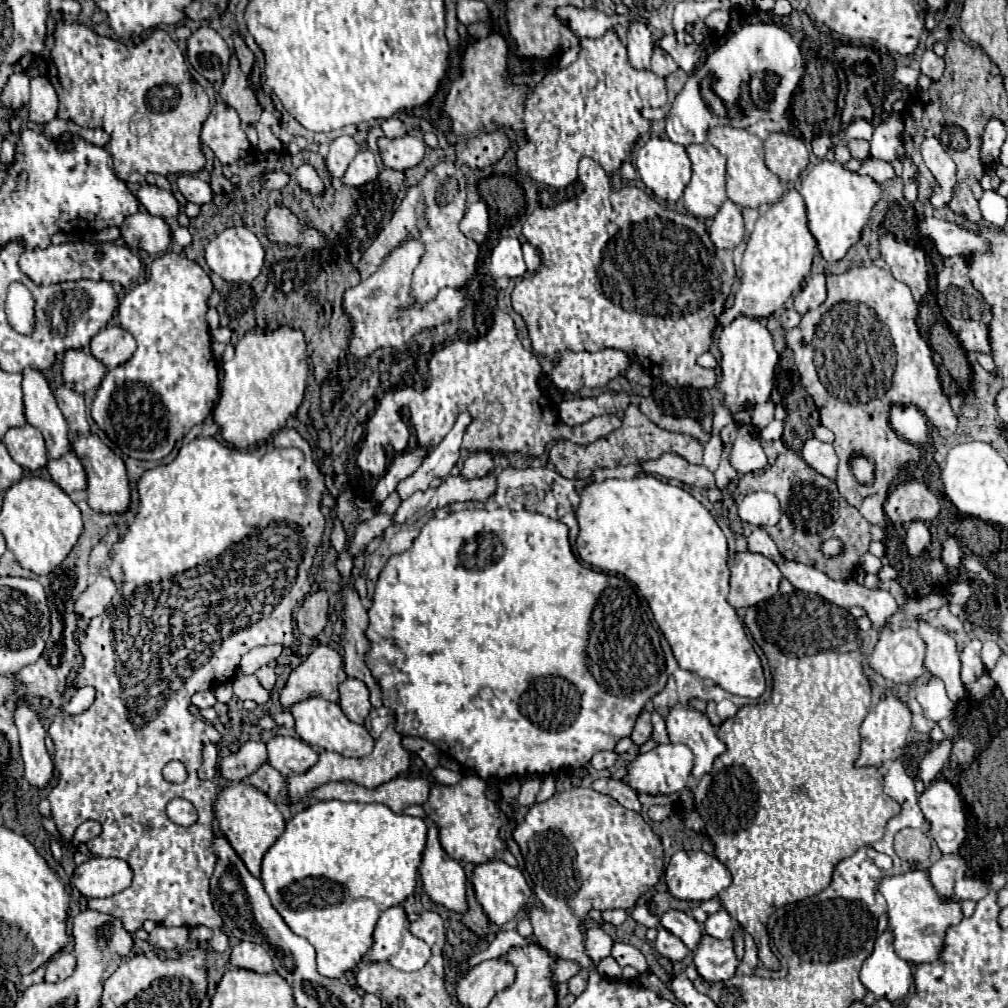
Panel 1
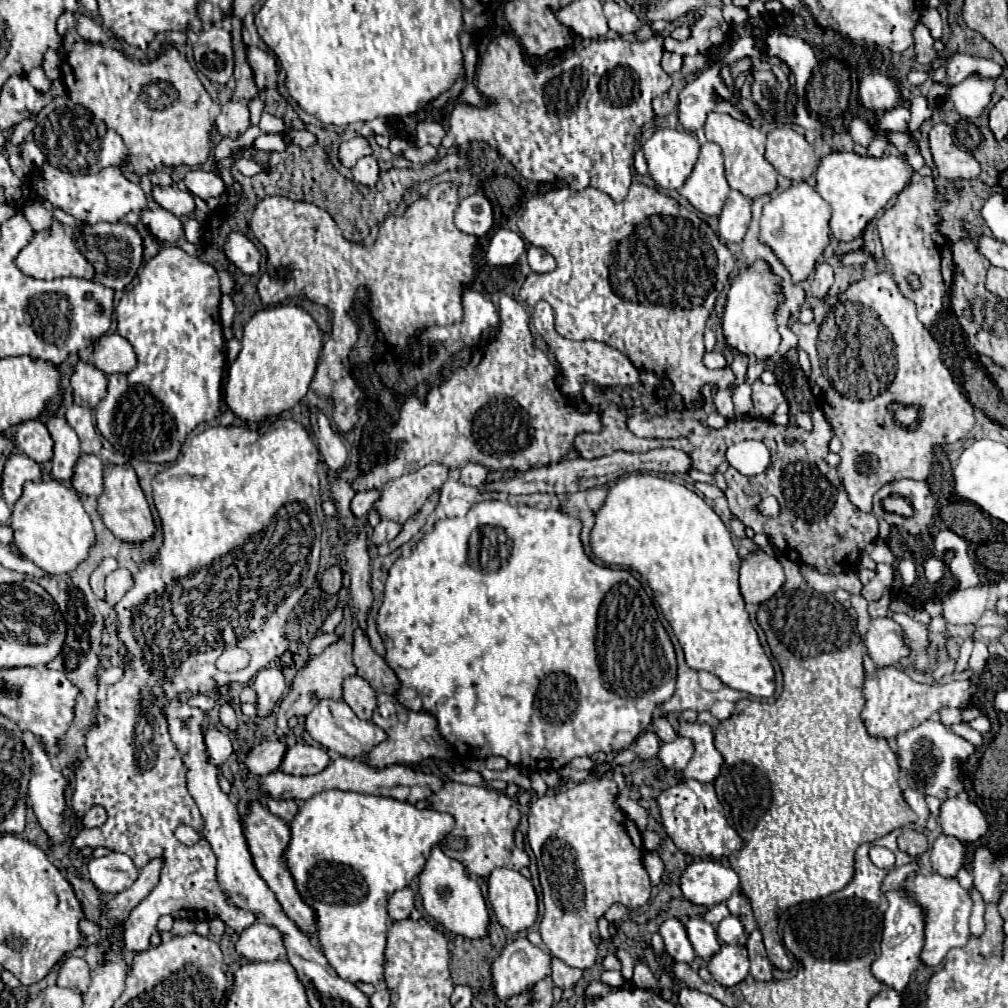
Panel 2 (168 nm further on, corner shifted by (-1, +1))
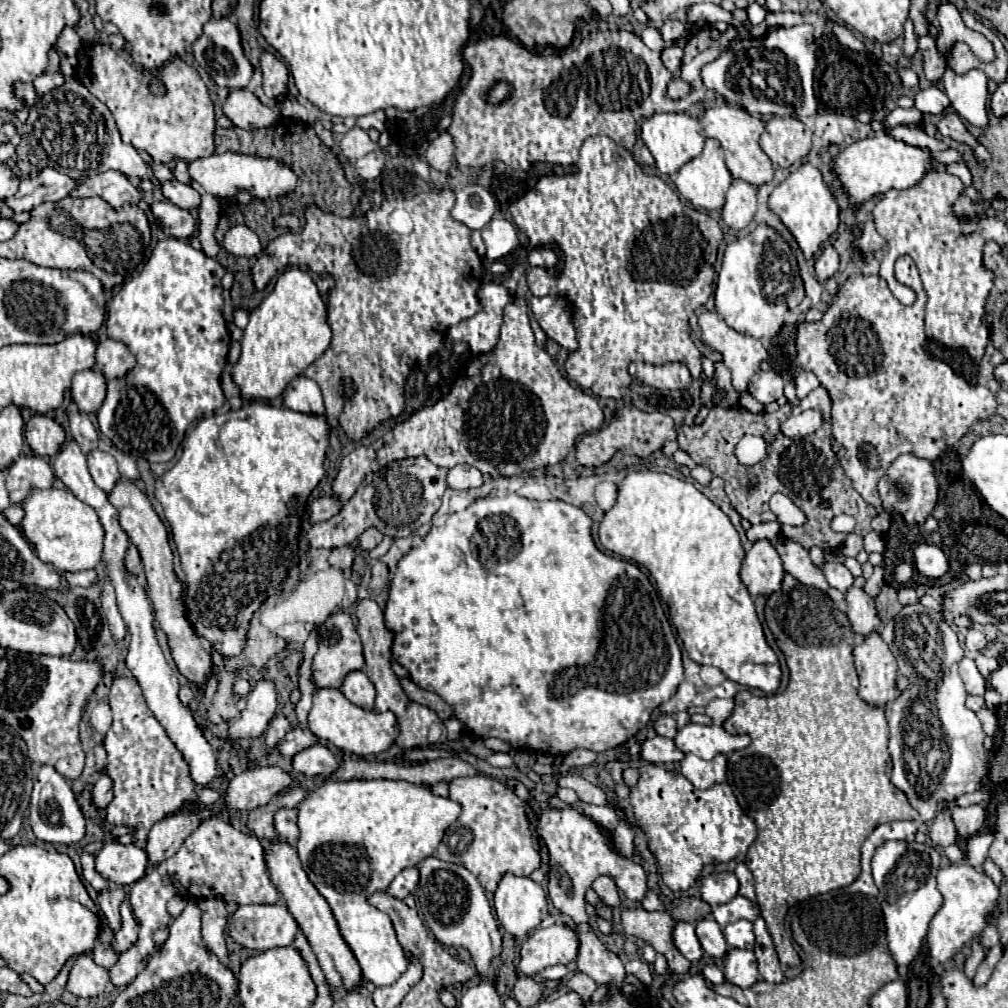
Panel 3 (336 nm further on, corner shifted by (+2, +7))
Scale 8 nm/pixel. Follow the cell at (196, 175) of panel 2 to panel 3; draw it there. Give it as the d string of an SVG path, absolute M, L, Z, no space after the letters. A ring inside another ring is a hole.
M221 153L205 159L195 159L189 163L189 175L207 193L215 197L229 197L229 195L237 195L239 191L249 191L253 197L263 201L267 197L283 197L285 193L293 191L297 185L297 177L287 165L275 159L261 159L261 157L239 155L239 153Z

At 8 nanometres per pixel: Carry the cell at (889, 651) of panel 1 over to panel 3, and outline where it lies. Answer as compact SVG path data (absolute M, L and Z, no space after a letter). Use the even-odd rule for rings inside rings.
M851 587L845 593L845 601L847 601L847 617L853 625L853 631L863 639L867 639L881 625L873 597L869 597L863 589Z

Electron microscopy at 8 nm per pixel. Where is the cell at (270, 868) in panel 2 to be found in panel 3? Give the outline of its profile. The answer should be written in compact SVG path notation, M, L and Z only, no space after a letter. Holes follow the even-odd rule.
M275 837L271 841L271 845L265 849L265 863L267 863L271 883L277 887L277 891L283 897L289 913L295 917L303 935L307 937L309 945L313 947L313 953L317 955L319 963L325 971L331 993L345 991L345 987L359 987L363 977L361 977L361 969L357 967L357 959L353 959L353 953L349 951L347 943L341 939L341 935L337 931L337 921L333 919L333 913L329 911L329 905L319 895L319 891L309 883L299 859L297 859L295 847L289 845L283 837Z

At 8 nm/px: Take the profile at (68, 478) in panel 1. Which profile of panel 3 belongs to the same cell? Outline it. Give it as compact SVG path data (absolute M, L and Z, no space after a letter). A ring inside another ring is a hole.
M95 449L87 455L87 465L89 465L89 473L91 473L95 485L107 493L115 487L117 479L121 477L117 471L115 459L109 453L103 453L99 449Z

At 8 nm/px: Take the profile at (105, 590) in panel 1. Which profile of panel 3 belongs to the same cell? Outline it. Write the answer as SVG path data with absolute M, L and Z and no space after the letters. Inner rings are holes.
M129 545L129 549L127 549L125 559L123 559L123 565L125 565L125 569L127 569L131 575L141 575L141 573L143 573L139 553L137 553L137 549L135 549L133 545Z

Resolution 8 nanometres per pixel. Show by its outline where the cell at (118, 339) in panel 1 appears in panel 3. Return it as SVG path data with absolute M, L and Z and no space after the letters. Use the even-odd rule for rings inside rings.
M101 337L97 345L97 355L95 355L95 367L107 377L121 377L127 371L135 367L135 357L129 351L129 347L117 339L111 337Z

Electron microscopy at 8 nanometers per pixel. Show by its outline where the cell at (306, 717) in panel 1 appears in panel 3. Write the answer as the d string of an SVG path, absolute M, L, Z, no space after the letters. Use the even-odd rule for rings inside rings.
M321 689L313 693L313 709L309 711L307 727L321 741L331 743L333 747L345 753L355 753L361 757L377 755L389 749L393 745L393 739L397 737L397 721L391 711L385 713L365 711L353 705L349 699L345 699L345 695L339 689Z

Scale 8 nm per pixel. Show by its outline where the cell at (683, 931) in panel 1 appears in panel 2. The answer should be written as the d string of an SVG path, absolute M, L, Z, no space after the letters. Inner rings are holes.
M694 917L686 921L688 937L702 959L710 959L720 949L720 939L716 937L716 927L706 923L702 917Z

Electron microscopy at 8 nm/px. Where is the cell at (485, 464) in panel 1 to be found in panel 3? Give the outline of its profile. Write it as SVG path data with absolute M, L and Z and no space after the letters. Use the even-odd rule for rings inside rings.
M455 465L447 473L447 483L453 489L471 489L471 487L479 487L483 483L483 475L473 465Z

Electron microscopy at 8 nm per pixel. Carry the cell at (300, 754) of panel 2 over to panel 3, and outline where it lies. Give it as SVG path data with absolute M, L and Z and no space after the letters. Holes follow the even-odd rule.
M317 743L317 745L311 745L303 751L299 751L293 757L293 769L303 775L309 775L309 777L329 775L337 769L337 759L325 745Z

